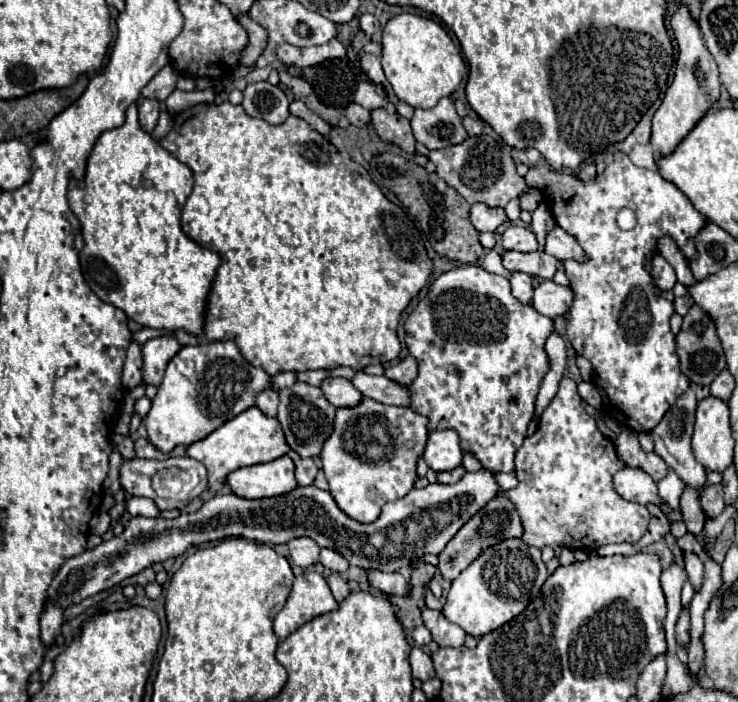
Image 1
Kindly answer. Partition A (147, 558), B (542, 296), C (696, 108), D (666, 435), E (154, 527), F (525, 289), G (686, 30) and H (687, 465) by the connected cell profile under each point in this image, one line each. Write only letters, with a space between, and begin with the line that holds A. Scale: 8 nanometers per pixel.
A E
B
C G
D H
F

